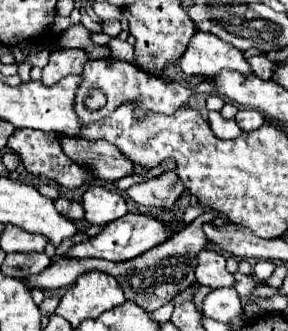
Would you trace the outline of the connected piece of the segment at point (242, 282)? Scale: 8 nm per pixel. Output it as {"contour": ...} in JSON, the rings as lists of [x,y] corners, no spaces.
{"contour":[[[236,271],[234,277],[236,277],[236,281],[234,281],[234,289],[236,289],[240,295],[248,295],[248,293],[252,293],[252,291],[256,289],[256,285],[258,285],[258,283],[254,281],[252,275],[242,275],[240,271]]]}

